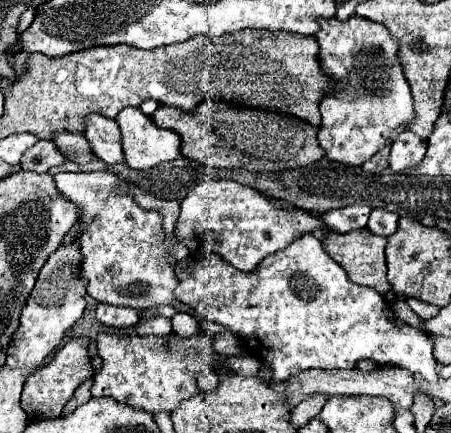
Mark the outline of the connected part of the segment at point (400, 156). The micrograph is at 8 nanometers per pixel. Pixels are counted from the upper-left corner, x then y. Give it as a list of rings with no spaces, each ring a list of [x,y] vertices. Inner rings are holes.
[[[405,130],[399,134],[399,138],[391,146],[391,170],[393,172],[405,172],[421,162],[425,156],[425,140],[421,140],[417,134]]]

